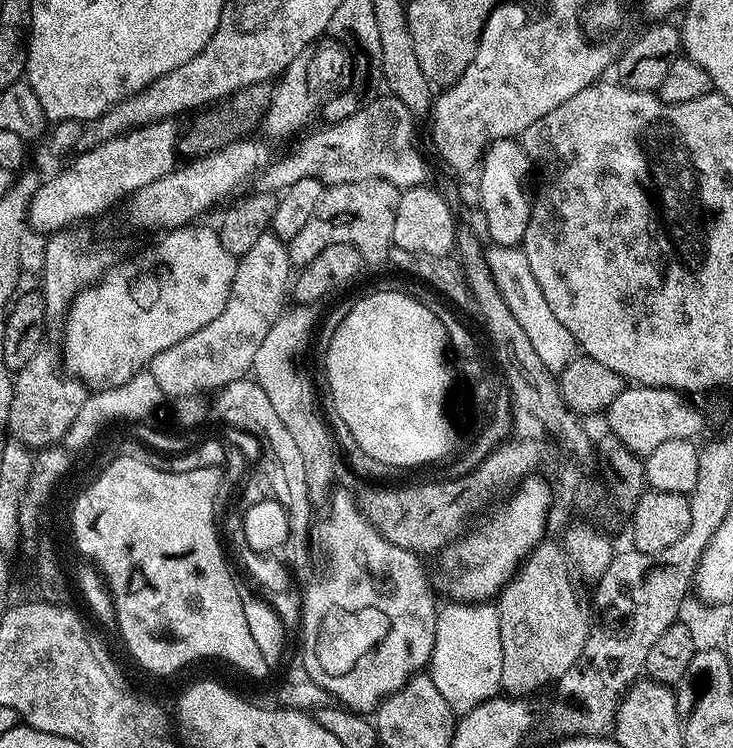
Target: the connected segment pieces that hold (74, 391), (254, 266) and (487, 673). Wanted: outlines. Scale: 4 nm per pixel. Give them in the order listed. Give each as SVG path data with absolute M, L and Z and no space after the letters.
M49 346L40 347L15 373L12 381L12 401L8 411L7 435L29 450L59 445L76 424L78 414L88 403L89 389L66 371L62 356Z
M264 232L262 238L258 238L258 242L254 242L254 246L250 246L250 250L239 257L230 298L222 314L218 314L210 326L194 330L190 338L174 342L174 346L162 350L162 354L152 359L146 371L152 375L165 398L215 393L230 382L243 380L251 373L258 346L262 346L270 326L278 322L286 307L284 296L286 300L290 292L290 277L293 275L288 248L289 245L275 232Z
M448 602L445 605L436 617L430 675L452 711L463 714L501 691L498 614L492 602Z

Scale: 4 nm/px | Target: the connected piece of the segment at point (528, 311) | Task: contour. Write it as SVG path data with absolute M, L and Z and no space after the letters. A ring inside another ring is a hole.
M491 245L485 256L500 296L506 302L510 312L514 314L515 320L522 326L522 330L526 332L526 336L530 338L531 345L538 353L538 358L541 358L543 364L552 372L559 373L575 356L576 343L573 335L555 317L553 310L547 305L542 288L534 274L531 273L530 262L527 261L524 250L518 246Z

